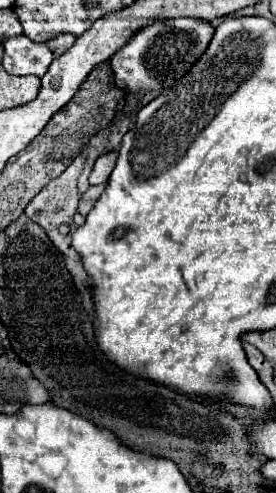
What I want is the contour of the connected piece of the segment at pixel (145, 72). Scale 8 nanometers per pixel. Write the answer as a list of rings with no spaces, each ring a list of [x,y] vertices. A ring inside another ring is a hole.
[[[192,18],[158,20],[146,26],[144,30],[134,34],[130,42],[110,58],[116,86],[120,86],[126,92],[170,88],[202,56],[212,34],[214,34],[212,24],[198,22]]]

